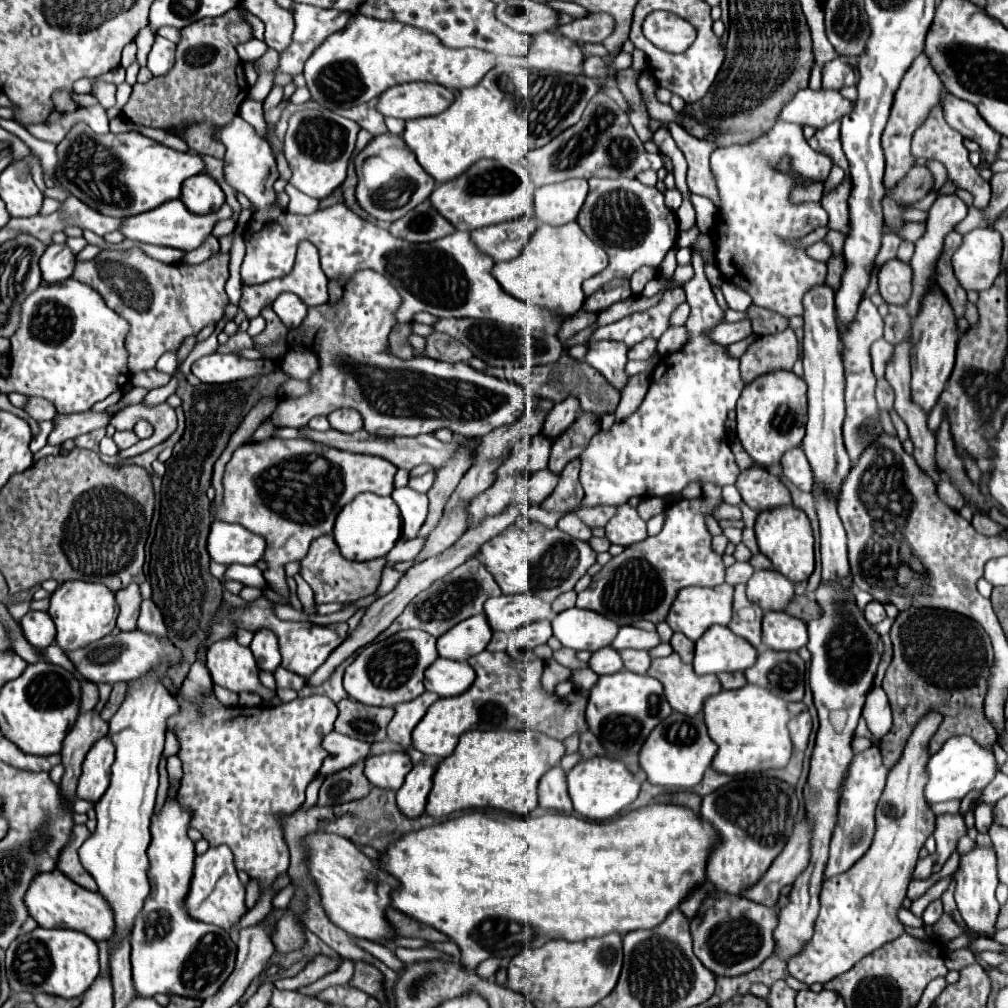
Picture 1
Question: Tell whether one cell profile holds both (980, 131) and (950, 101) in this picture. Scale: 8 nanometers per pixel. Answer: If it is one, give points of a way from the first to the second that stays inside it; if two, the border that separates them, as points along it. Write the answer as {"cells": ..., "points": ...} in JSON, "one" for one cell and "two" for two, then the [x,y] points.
{"cells":"one","points":[[966,115]]}

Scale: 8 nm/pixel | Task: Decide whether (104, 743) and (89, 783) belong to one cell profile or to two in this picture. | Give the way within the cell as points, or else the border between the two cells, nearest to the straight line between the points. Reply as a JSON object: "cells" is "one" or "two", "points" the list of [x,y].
{"cells":"one","points":[[91,763]]}

